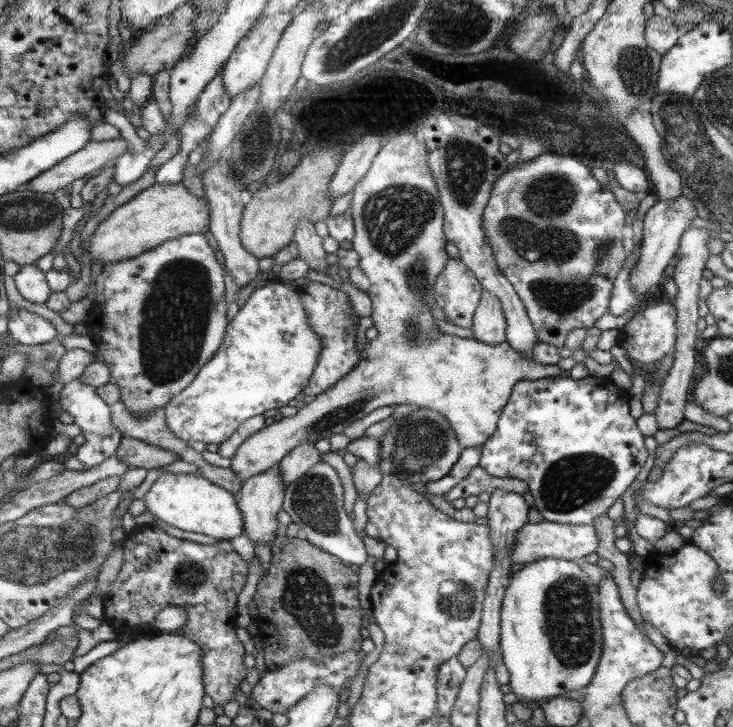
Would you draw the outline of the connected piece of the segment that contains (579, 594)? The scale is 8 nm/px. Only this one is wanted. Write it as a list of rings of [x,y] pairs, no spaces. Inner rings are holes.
[[[558,557],[526,563],[514,573],[501,605],[500,648],[502,662],[510,671],[508,684],[512,692],[521,697],[517,702],[530,708],[530,702],[534,700],[550,700],[568,690],[584,691],[593,682],[604,650],[599,590],[581,566]]]

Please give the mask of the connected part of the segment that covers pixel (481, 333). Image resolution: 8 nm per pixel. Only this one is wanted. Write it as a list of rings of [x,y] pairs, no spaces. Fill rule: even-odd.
[[[484,290],[481,296],[481,304],[473,316],[471,329],[474,338],[496,346],[506,341],[506,326],[500,300],[488,290]]]

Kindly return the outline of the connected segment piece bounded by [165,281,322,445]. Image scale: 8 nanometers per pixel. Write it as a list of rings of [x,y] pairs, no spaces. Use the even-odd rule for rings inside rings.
[[[271,281],[265,287],[254,290],[254,293],[249,297],[246,303],[239,308],[238,313],[230,321],[229,332],[224,338],[224,346],[202,367],[197,378],[194,379],[184,391],[174,396],[171,403],[165,406],[166,426],[168,426],[168,430],[172,430],[178,438],[182,438],[182,440],[189,444],[194,442],[204,442],[206,445],[220,444],[228,440],[228,438],[234,434],[238,425],[248,420],[248,418],[264,414],[266,410],[272,410],[272,408],[280,409],[286,406],[290,400],[296,398],[300,392],[304,391],[306,385],[310,383],[310,377],[314,374],[314,369],[318,366],[318,355],[320,354],[322,354],[322,342],[320,342],[318,334],[312,330],[312,326],[310,326],[310,322],[308,322],[306,308],[304,308],[304,304],[302,304],[302,300],[300,300],[300,289],[292,290],[289,287],[284,288],[282,284],[274,284]]]

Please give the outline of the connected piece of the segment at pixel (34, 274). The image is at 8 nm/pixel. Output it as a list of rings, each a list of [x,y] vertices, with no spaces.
[[[35,264],[22,265],[14,281],[21,295],[34,304],[45,303],[52,293],[45,273]]]

